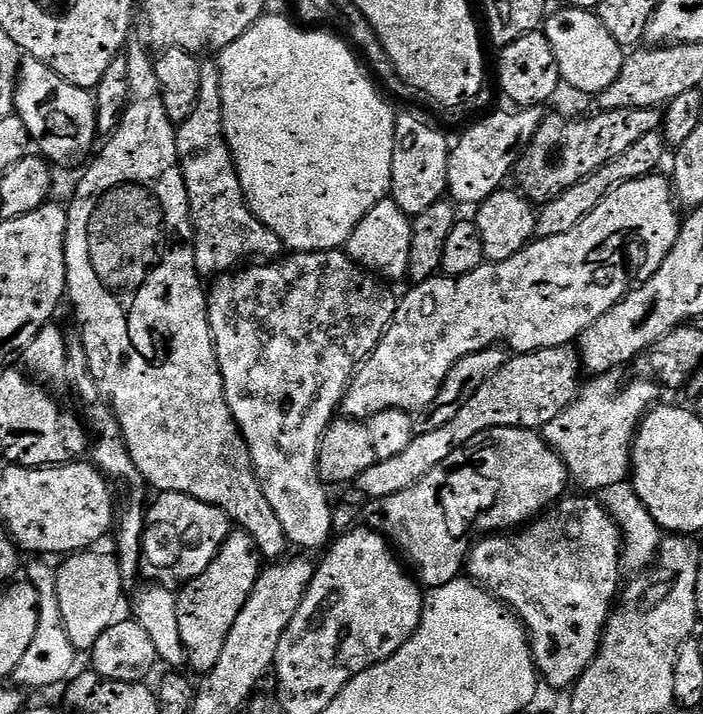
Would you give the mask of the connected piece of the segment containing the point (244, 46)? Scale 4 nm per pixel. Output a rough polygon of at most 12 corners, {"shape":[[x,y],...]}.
{"shape":[[328,30],[219,53],[248,209],[335,252],[391,193],[397,113]]}

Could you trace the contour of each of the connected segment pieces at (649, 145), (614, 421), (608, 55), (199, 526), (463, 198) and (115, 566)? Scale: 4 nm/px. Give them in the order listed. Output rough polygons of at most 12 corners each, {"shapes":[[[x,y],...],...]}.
{"shapes":[[[663,131],[646,134],[558,198],[539,205],[536,236],[566,234],[618,185],[653,175]],[[624,368],[589,379],[541,429],[569,477],[629,477],[636,432],[664,394]],[[567,6],[542,25],[561,81],[604,92],[625,49],[595,11]],[[161,492],[144,517],[145,581],[183,586],[226,542],[222,510]],[[543,107],[496,112],[448,154],[447,195],[478,206],[505,187]],[[111,551],[59,561],[54,594],[80,654],[118,619],[126,582]]]}

